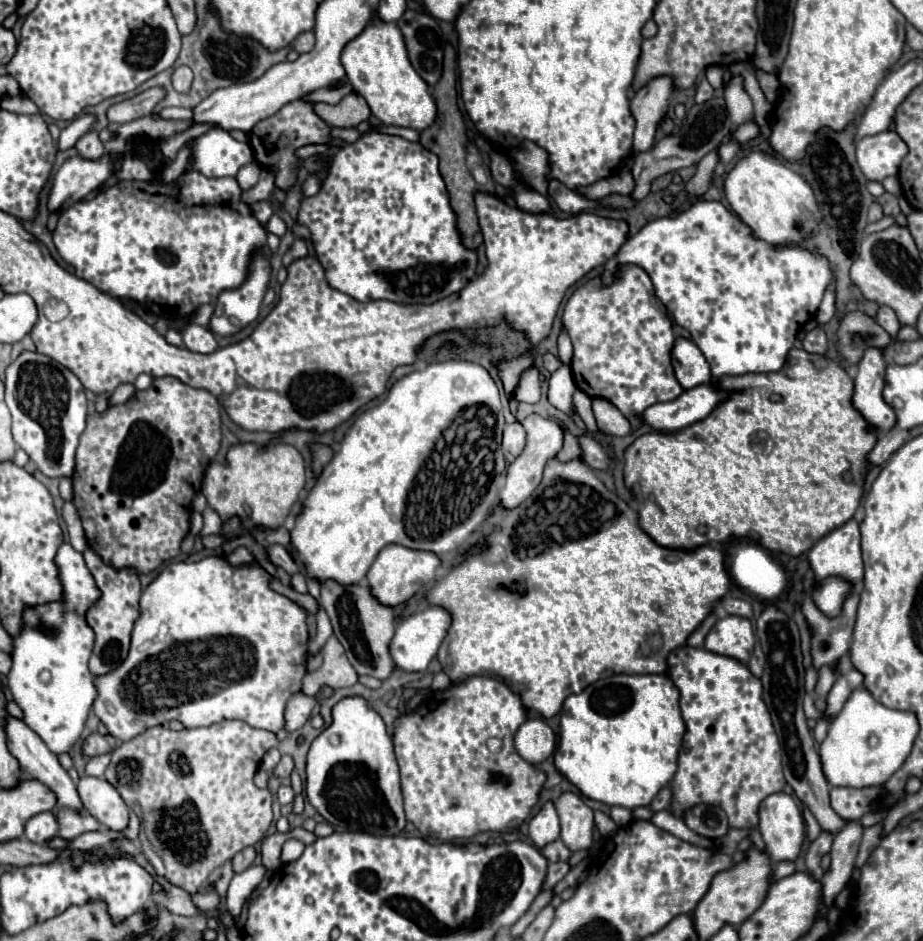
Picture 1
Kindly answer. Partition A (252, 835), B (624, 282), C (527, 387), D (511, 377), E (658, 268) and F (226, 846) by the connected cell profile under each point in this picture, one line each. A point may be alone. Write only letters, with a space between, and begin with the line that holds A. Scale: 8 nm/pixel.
A F
B
C
D
E

